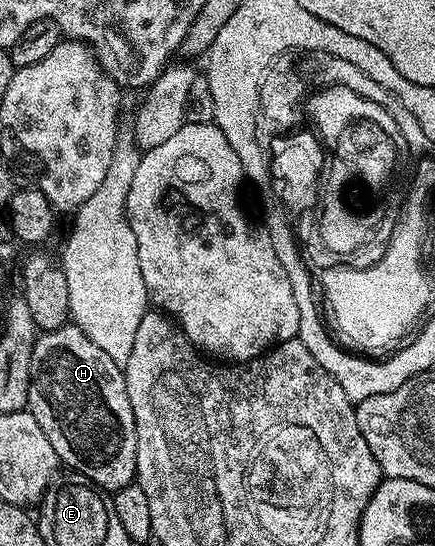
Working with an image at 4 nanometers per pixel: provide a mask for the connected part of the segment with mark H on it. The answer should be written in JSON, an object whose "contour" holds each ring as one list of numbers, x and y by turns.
{"contour":[[68,325,42,332,36,338,27,407,31,415,37,417,37,425,45,429,45,437,49,437,49,445,53,445,64,468,70,469,103,493,114,493,136,482,137,437,123,367,103,350,97,349,97,345,85,337,80,327]]}

